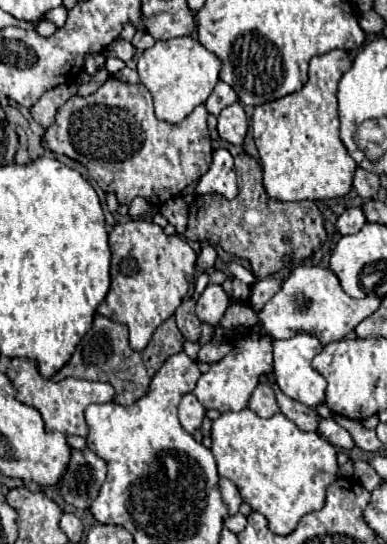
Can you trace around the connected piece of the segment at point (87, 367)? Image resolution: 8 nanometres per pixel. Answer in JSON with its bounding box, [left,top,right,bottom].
[52,315,184,405]

